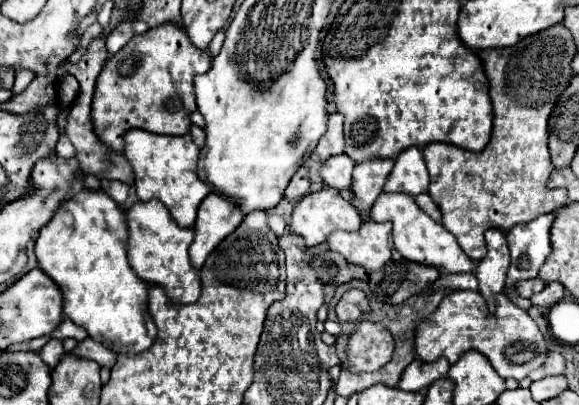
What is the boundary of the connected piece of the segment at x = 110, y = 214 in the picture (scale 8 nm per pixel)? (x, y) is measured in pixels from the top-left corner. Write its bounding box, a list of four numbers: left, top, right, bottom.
[34,188,156,352]

